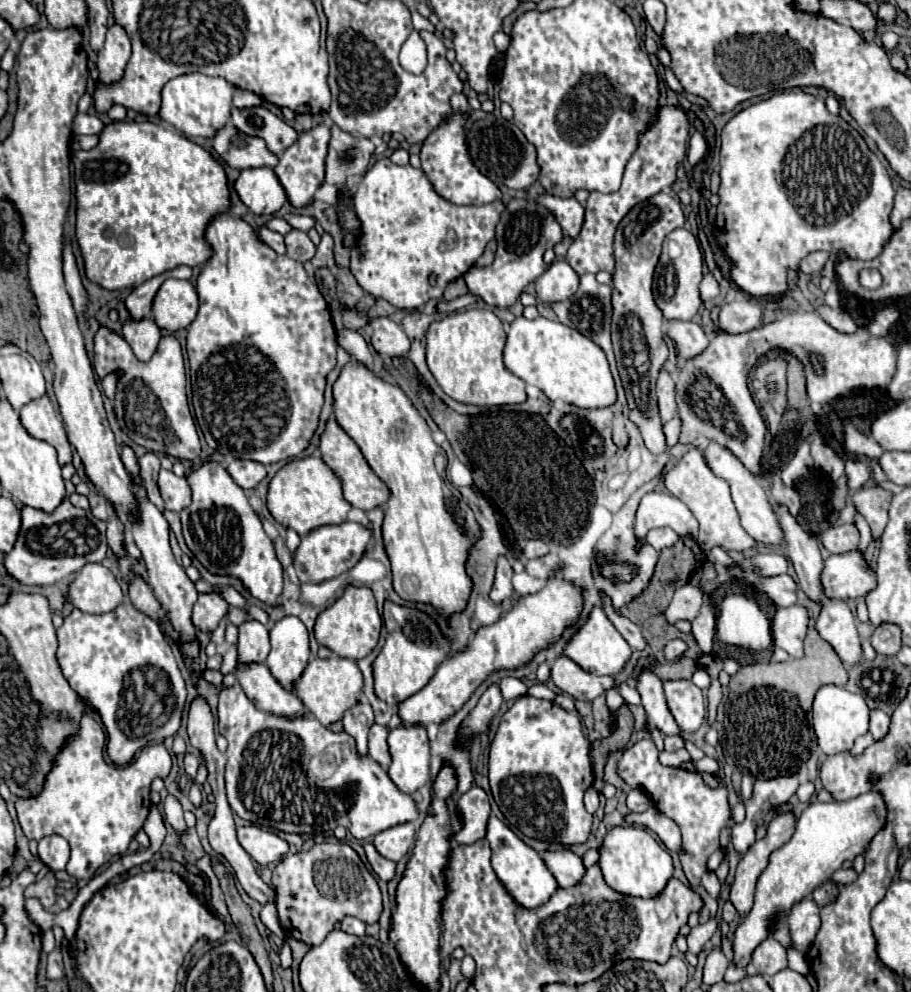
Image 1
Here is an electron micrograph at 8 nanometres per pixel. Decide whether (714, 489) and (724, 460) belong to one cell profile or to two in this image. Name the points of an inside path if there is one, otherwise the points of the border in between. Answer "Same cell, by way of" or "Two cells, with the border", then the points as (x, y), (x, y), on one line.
Two cells, with the border (703, 448), (707, 466), (713, 471), (715, 476), (723, 479), (724, 483), (728, 484), (731, 498), (740, 516), (741, 526), (759, 543), (759, 546)

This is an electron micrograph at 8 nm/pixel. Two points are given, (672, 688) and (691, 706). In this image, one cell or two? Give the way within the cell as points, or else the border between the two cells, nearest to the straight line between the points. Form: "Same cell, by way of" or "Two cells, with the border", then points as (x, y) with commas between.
Same cell, by way of (673, 697)

